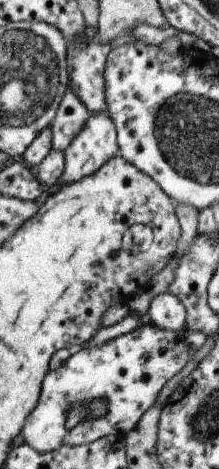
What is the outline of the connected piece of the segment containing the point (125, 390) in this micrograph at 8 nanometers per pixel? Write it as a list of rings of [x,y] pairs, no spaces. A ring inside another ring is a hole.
[[[150,322],[102,346],[81,348],[71,353],[62,366],[49,370],[44,377],[38,404],[20,432],[24,436],[24,443],[39,453],[47,453],[64,444],[90,444],[103,436],[122,438],[156,404],[164,384],[184,370],[191,358],[191,351],[189,343],[179,334],[158,328]],[[94,398],[104,400],[108,404],[108,412],[100,418],[84,420],[68,430],[66,414],[70,406],[84,404]]]

